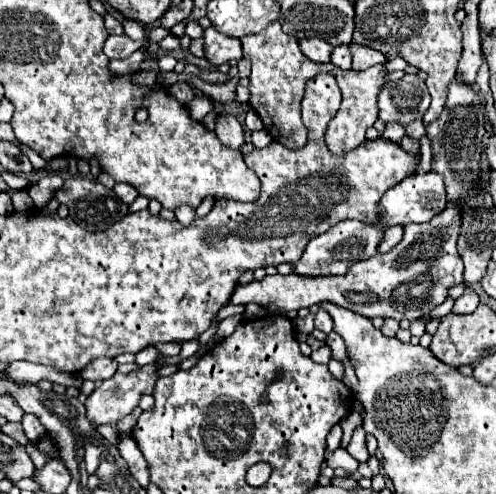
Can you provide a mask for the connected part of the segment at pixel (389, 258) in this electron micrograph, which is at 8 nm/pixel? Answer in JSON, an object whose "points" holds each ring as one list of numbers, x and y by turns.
{"points":[[447,205,437,219,429,223,409,223,405,235,397,247,389,253,377,253,363,263,349,267,341,277,305,277,297,273,289,275,265,275,261,281,253,279,247,285,237,285,231,293,231,305,275,305,279,311,289,313,301,307,319,305,321,301,333,301,353,313,367,319,391,317,415,321,429,315,447,297,447,289,463,283,463,263,457,255,457,209]]}

